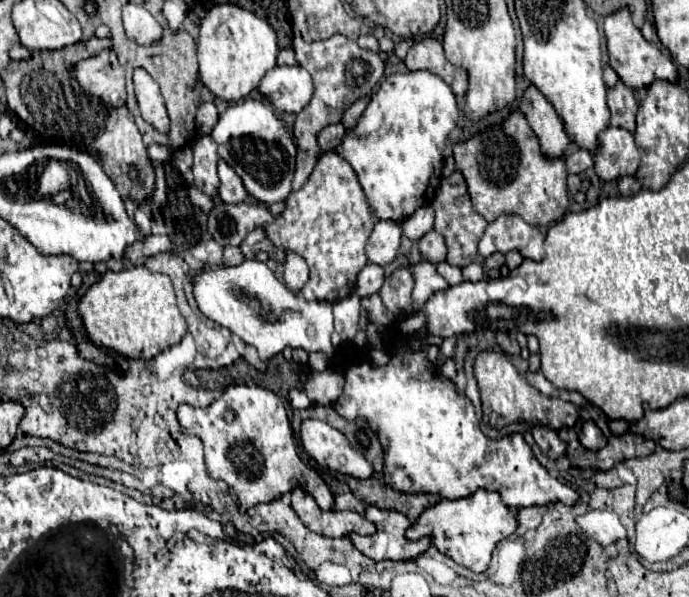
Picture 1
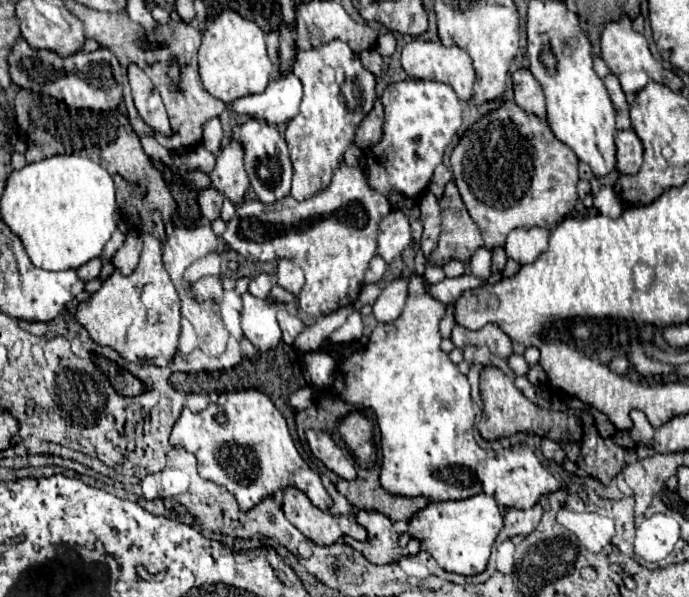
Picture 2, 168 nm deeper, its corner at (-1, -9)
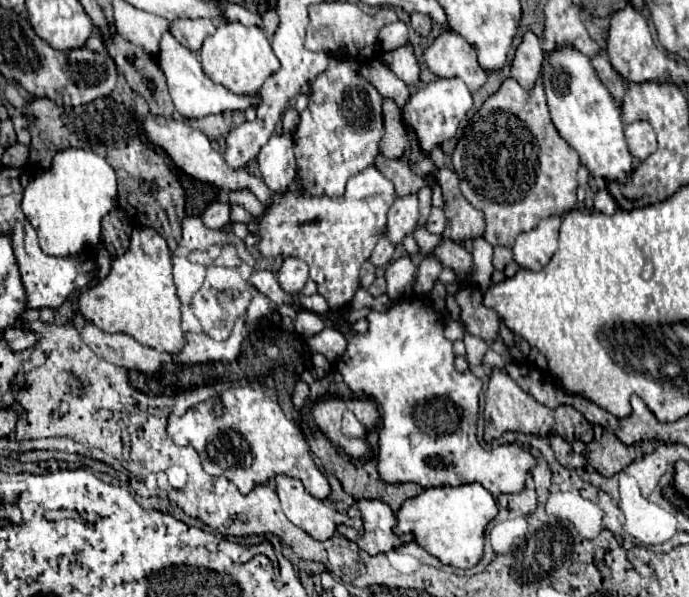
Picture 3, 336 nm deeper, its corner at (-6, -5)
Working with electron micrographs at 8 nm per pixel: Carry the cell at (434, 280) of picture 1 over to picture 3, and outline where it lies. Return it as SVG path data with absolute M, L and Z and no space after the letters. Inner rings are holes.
M403 300L403 302L395 302L395 304L393 304L393 306L391 306L391 308L389 308L389 310L387 310L387 312L371 312L371 314L369 314L369 316L367 316L367 320L369 320L369 330L367 330L367 332L365 332L365 334L353 334L353 336L351 336L351 340L349 340L349 346L347 346L347 350L345 350L345 354L343 354L343 356L341 356L341 358L339 358L339 362L337 362L337 370L339 370L339 372L341 372L341 376L343 376L343 380L345 380L345 384L347 384L347 386L349 386L349 388L351 388L351 390L353 390L353 392L359 392L359 390L361 390L361 392L365 392L365 394L369 394L369 396L373 396L373 398L375 398L375 400L377 400L377 402L379 402L379 404L381 404L381 408L383 408L383 428L381 428L381 430L379 430L379 458L377 458L377 472L379 472L379 476L381 476L381 480L385 480L385 482L387 482L387 484L397 484L397 482L417 482L417 484L421 484L421 486L425 486L425 488L427 488L427 486L459 486L459 484L465 484L465 482L479 482L479 484L481 484L481 486L483 486L483 488L485 488L485 490L489 490L489 492L491 492L491 494L493 494L493 496L499 496L499 494L513 494L513 492L521 492L521 490L523 490L523 486L525 486L525 480L527 480L527 478L529 478L529 470L531 470L531 468L533 468L533 466L535 466L535 460L533 460L533 456L531 456L531 454L529 454L529 452L527 452L527 450L525 450L525 448L521 448L521 446L517 446L517 444L507 444L507 446L497 446L497 447L493 447L493 450L489 450L489 452L488 452L488 450L483 450L483 448L481 448L481 446L479 446L479 442L477 442L477 438L475 438L475 430L477 430L477 419L478 419L478 408L479 408L479 405L478 405L478 401L479 401L479 392L481 392L481 389L482 389L482 386L483 386L483 384L482 384L482 381L481 381L481 380L479 380L479 378L477 378L477 376L475 376L475 374L473 374L473 372L457 372L457 370L455 370L455 366L453 366L453 360L455 360L455 354L453 354L453 344L451 344L451 342L449 342L449 340L447 340L447 338L445 338L445 336L443 336L443 320L441 320L441 316L439 316L439 314L437 314L437 312L435 312L435 310L433 310L433 306L431 306L431 304L429 304L429 302L423 302L423 300ZM387 392L397 392L397 394L395 394L395 404L393 404L393 402L389 402L389 406L387 406L387 398L385 398L385 396L387 396Z

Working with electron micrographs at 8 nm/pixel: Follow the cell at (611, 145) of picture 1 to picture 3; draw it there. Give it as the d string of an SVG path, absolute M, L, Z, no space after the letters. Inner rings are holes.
M633 122L625 126L625 138L631 154L637 160L645 160L657 150L657 138L649 122Z

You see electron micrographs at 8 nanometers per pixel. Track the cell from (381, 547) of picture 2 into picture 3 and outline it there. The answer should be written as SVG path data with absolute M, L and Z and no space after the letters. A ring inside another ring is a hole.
M357 500L349 512L355 512L363 520L363 534L353 528L337 528L339 532L349 532L349 540L353 540L367 554L381 554L393 548L403 546L411 540L411 536L397 536L393 532L397 520L393 510L381 500Z

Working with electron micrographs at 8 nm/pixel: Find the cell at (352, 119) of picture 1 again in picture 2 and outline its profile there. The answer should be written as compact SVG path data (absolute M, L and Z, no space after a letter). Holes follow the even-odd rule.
M376 100L372 112L356 128L354 144L360 146L360 148L374 146L380 140L380 136L382 136L382 118L384 118L384 108L382 108L382 102Z

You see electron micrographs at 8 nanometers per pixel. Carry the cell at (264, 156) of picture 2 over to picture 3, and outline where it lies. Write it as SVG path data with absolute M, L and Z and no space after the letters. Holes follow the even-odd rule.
M271 136L259 152L259 170L273 192L289 188L297 176L293 142L285 136Z

